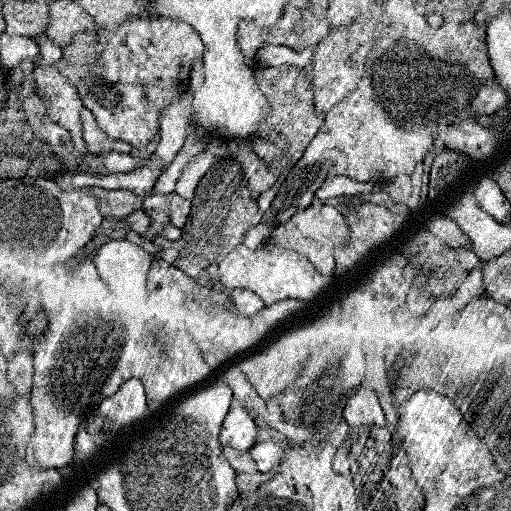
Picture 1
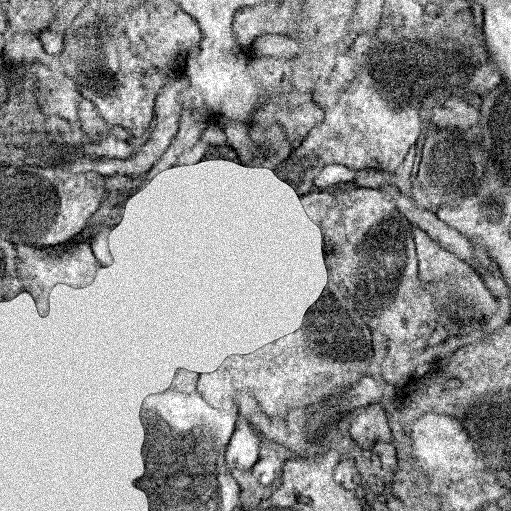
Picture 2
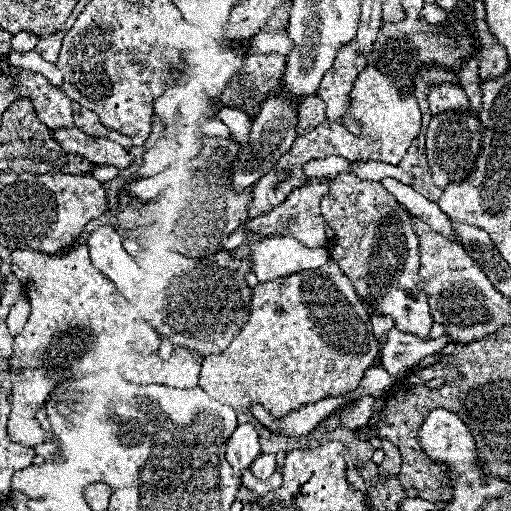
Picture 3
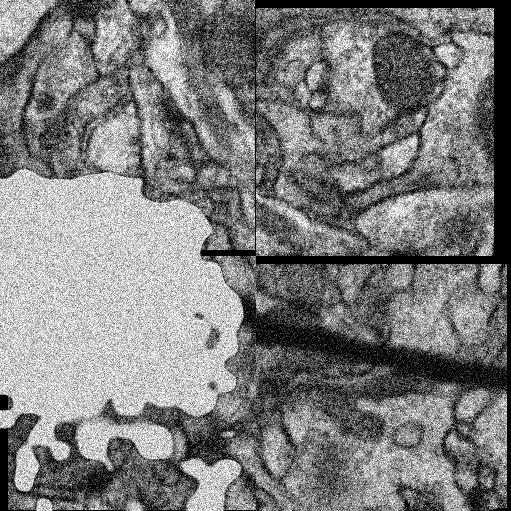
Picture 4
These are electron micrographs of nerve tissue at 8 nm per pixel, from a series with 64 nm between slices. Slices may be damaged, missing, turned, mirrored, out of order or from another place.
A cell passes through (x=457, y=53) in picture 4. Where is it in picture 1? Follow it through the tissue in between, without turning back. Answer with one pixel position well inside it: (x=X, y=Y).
(x=50, y=54)

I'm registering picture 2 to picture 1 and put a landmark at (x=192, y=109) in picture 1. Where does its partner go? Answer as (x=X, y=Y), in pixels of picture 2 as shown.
(x=188, y=95)

